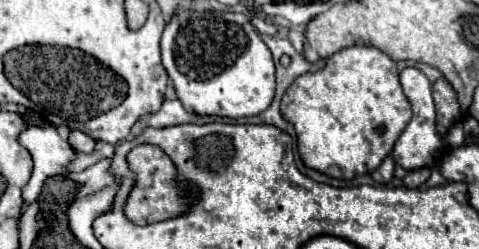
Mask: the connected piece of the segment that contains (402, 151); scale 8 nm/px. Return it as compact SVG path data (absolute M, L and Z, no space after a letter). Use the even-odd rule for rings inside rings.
M406 67L400 71L400 83L402 83L402 89L404 89L404 95L408 97L410 105L412 105L412 119L410 123L406 125L406 129L400 133L400 137L396 139L394 143L394 149L392 149L392 159L402 165L404 169L412 171L412 169L420 169L424 165L432 165L436 161L436 157L440 155L440 149L442 149L442 141L440 137L436 135L436 127L434 127L434 117L436 117L436 111L434 111L434 101L432 101L432 89L430 89L430 81L426 79L426 75L416 69L416 67Z

